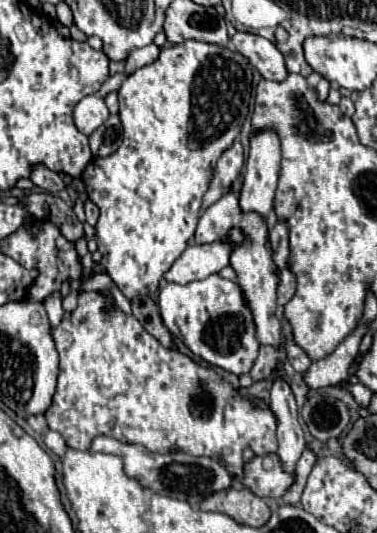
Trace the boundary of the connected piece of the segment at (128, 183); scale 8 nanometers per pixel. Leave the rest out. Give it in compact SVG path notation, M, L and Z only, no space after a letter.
M186 40L182 44L162 48L156 62L136 70L120 86L118 102L124 140L114 154L94 158L82 172L82 182L88 198L100 208L96 238L102 254L102 266L128 300L136 296L154 296L160 286L158 282L194 236L202 196L208 190L216 160L238 138L248 116L250 94L250 62L230 48L198 40Z

